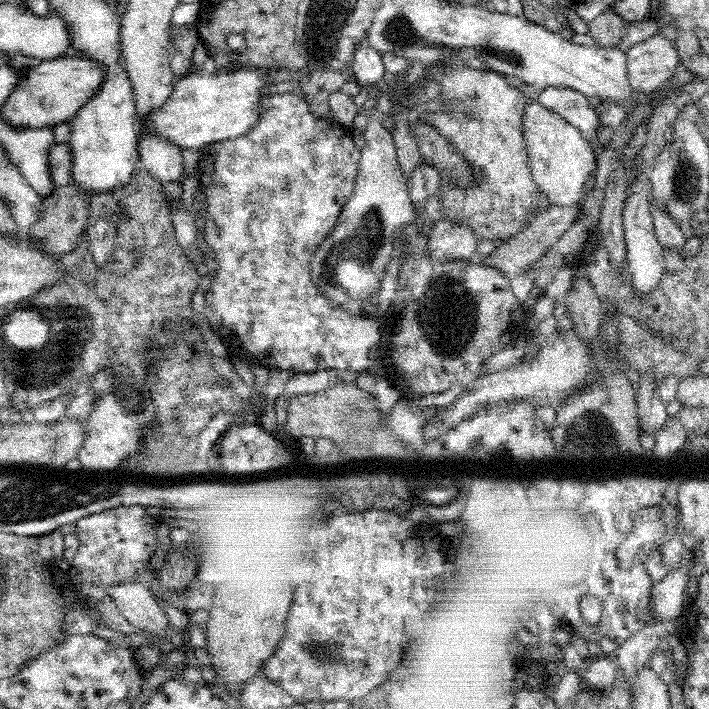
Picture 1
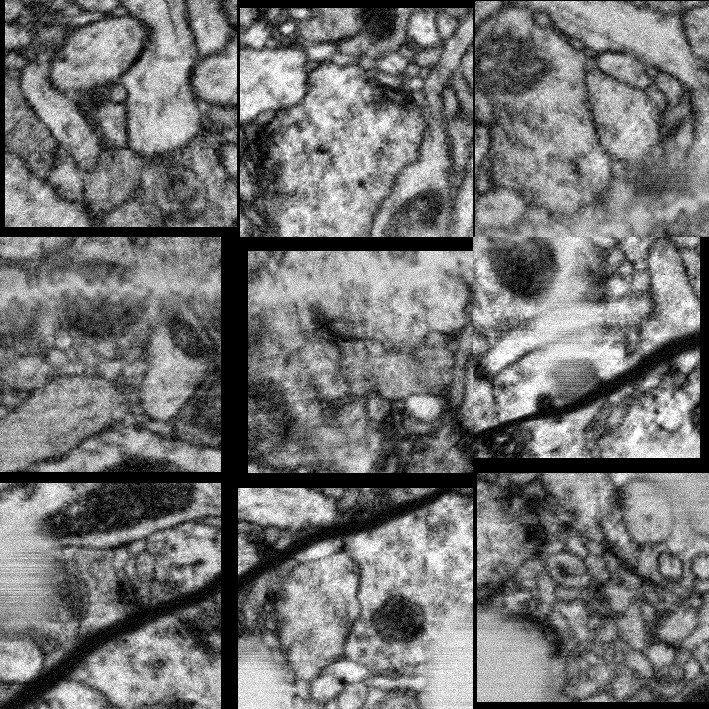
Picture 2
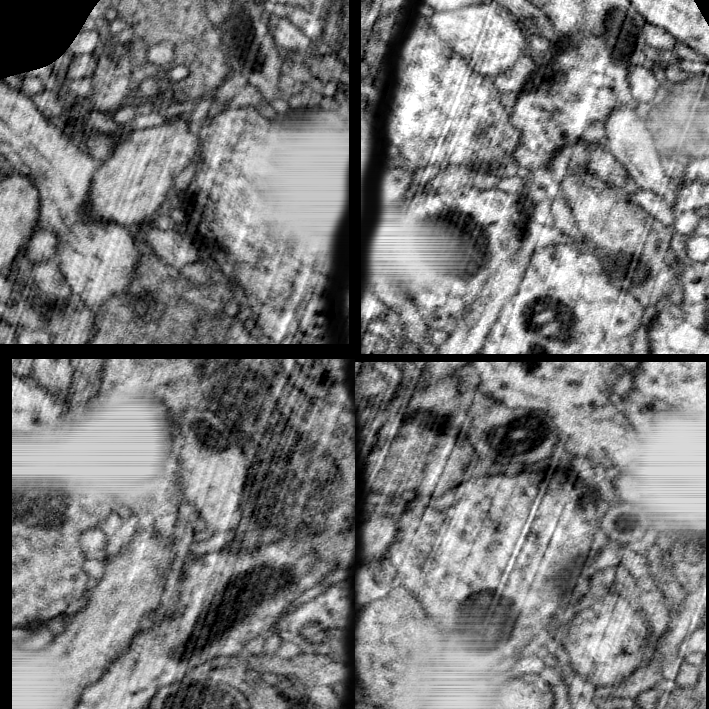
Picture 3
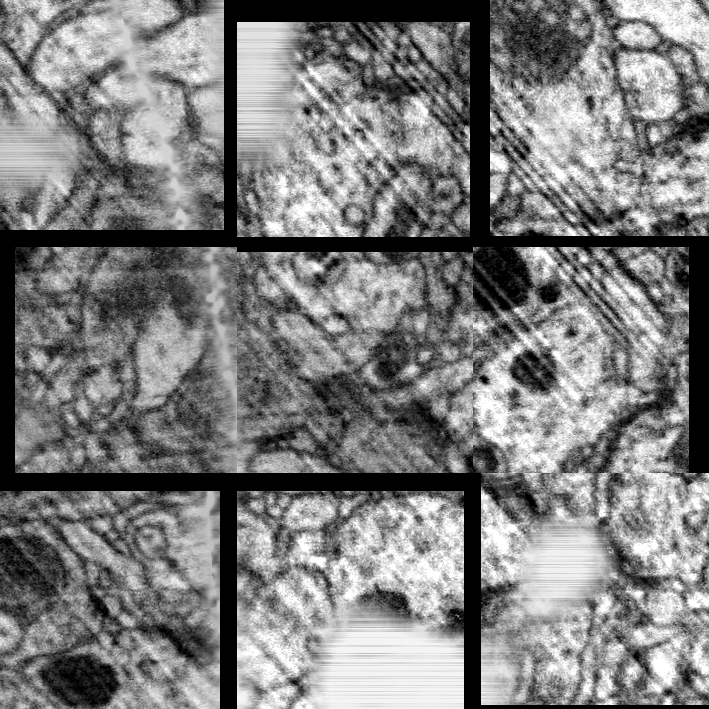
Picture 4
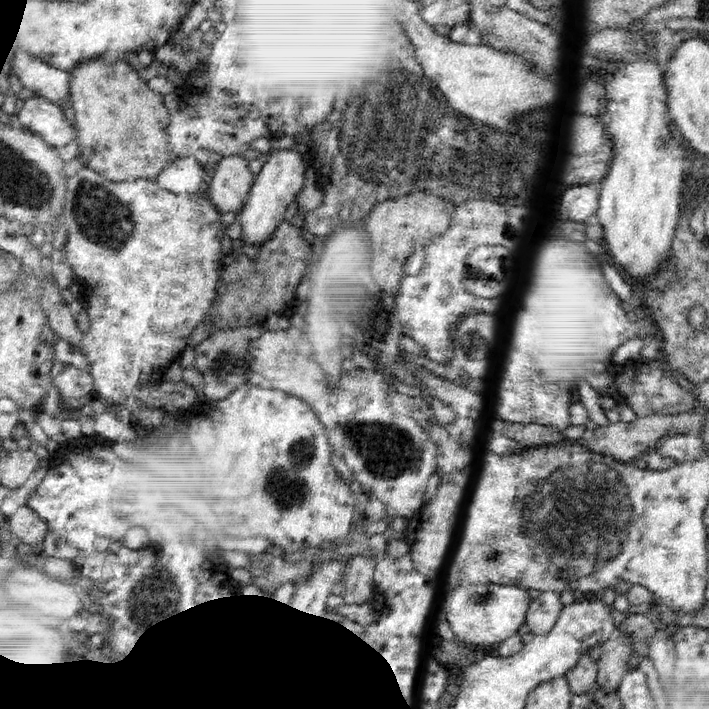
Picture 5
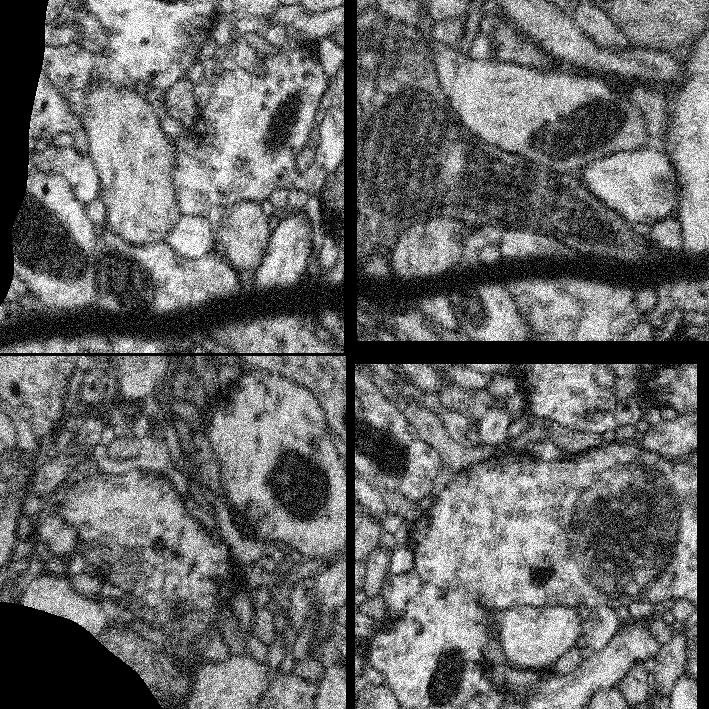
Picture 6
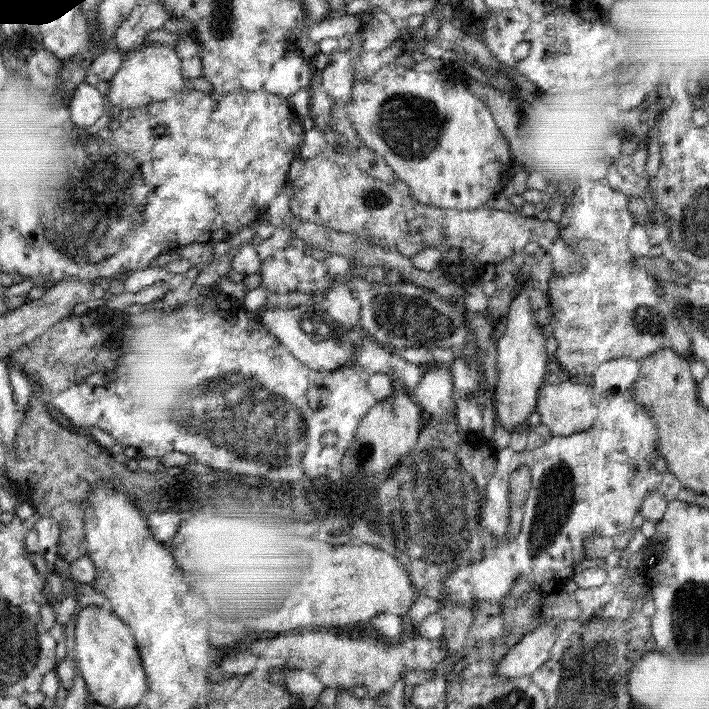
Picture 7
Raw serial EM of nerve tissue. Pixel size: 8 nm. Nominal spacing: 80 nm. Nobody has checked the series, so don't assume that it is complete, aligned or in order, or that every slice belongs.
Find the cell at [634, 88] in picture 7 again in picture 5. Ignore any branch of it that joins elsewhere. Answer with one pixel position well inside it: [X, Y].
[14, 469]

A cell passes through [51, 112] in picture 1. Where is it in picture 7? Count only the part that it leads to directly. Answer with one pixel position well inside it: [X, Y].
[110, 660]

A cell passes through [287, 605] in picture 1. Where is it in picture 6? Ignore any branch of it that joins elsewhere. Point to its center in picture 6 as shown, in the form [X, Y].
[135, 163]

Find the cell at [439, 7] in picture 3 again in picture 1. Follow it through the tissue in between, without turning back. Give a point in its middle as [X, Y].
[574, 107]

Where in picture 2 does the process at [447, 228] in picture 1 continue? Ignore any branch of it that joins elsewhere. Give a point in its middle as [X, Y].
[502, 206]

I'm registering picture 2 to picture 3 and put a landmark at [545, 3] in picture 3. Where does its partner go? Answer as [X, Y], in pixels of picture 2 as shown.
[695, 113]

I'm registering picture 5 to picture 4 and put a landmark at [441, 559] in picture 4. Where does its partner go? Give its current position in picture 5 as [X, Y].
[146, 296]

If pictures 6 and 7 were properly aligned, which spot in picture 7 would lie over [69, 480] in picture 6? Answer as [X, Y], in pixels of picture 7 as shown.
[635, 67]

